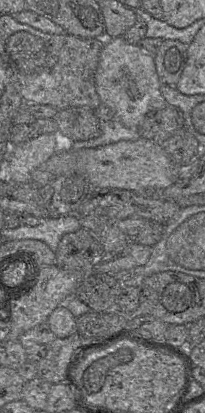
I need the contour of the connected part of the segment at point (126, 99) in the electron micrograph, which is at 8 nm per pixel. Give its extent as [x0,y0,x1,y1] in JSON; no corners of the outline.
[95,36,167,130]

